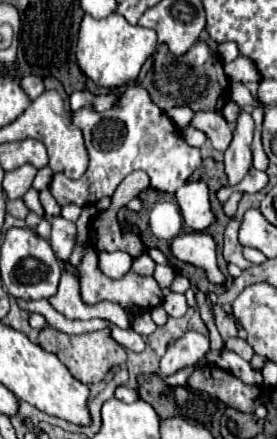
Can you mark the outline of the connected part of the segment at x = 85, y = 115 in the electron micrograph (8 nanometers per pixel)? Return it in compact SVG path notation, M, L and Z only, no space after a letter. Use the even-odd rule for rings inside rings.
M142 86L130 88L120 104L106 112L92 112L92 110L78 110L74 112L74 124L82 130L86 140L86 150L90 154L90 166L86 174L78 180L68 180L62 172L54 174L50 182L50 192L60 206L64 204L78 204L90 206L96 204L104 196L112 196L116 186L134 170L144 170L150 176L150 186L154 190L172 192L184 216L184 222L192 230L206 230L214 216L210 212L208 200L208 186L198 180L190 180L192 172L202 164L200 148L190 146L182 132L174 126L166 112L162 112Z

